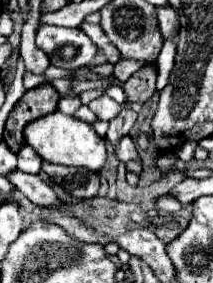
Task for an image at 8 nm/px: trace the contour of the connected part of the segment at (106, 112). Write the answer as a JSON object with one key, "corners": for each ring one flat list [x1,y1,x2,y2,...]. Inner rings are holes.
{"corners":[[101,95,99,99,89,103,89,109,101,119,101,121,111,121,113,117,117,117,121,113,121,105,115,103,109,95]]}

